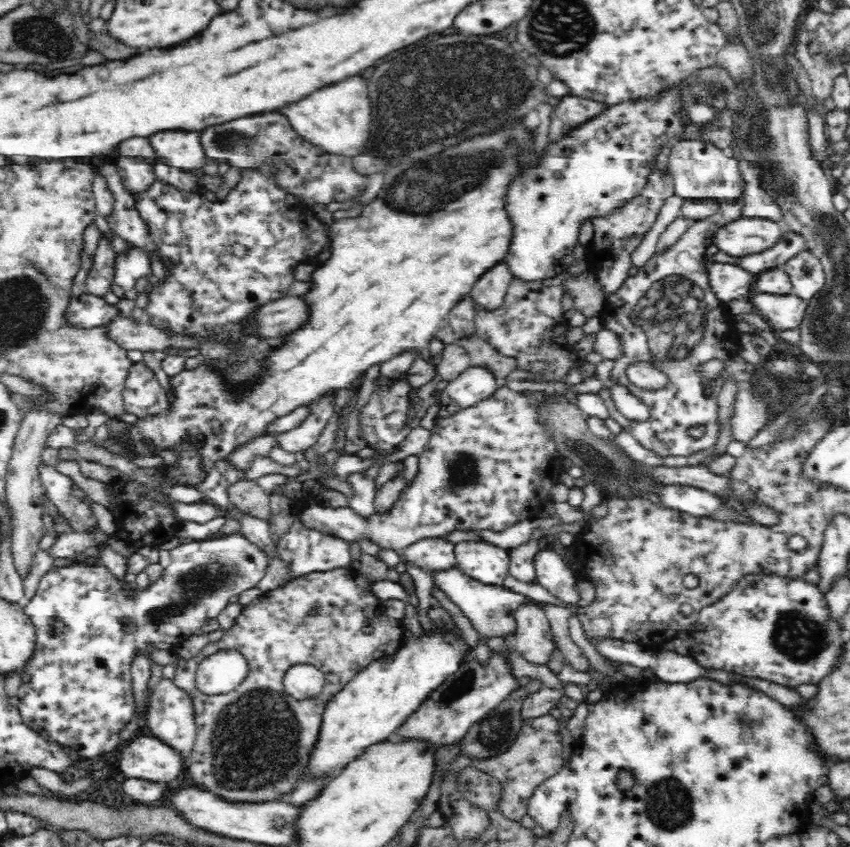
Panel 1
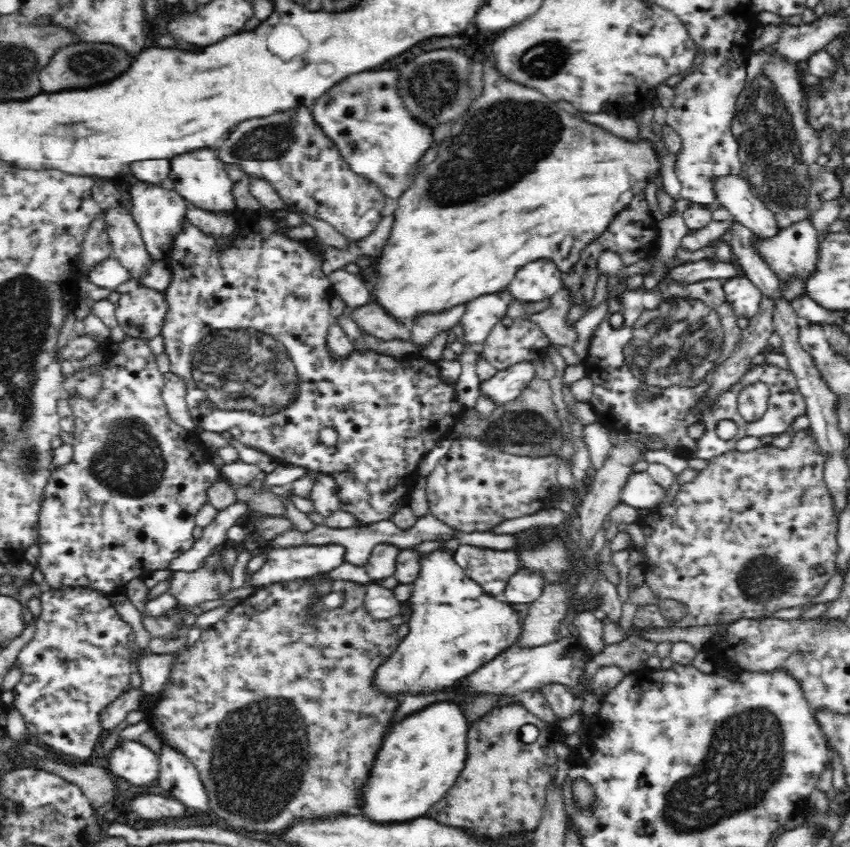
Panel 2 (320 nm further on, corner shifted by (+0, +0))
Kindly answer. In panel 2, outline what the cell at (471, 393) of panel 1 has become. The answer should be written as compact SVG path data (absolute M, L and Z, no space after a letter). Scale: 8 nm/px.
M528 362L497 370L487 379L480 380L480 396L486 396L492 404L502 406L520 397L527 382L535 375L534 367Z

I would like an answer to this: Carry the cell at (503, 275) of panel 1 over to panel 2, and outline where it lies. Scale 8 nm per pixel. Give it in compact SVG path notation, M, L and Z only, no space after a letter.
M506 288L469 300L465 304L465 313L460 322L466 342L480 348L513 299L512 293Z

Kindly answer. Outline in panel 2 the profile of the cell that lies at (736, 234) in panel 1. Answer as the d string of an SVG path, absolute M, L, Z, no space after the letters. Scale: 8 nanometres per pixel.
M810 220L793 223L787 228L778 229L775 235L769 237L752 235L749 240L751 240L753 250L761 256L761 259L766 264L770 265L770 268L778 275L779 279L787 279L790 275L798 273L805 280L815 269L819 242L817 241L817 234Z

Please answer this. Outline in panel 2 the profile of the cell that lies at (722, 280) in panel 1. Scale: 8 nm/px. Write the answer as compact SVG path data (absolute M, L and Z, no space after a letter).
M734 277L723 283L725 297L736 316L751 319L759 309L762 291L748 277Z

